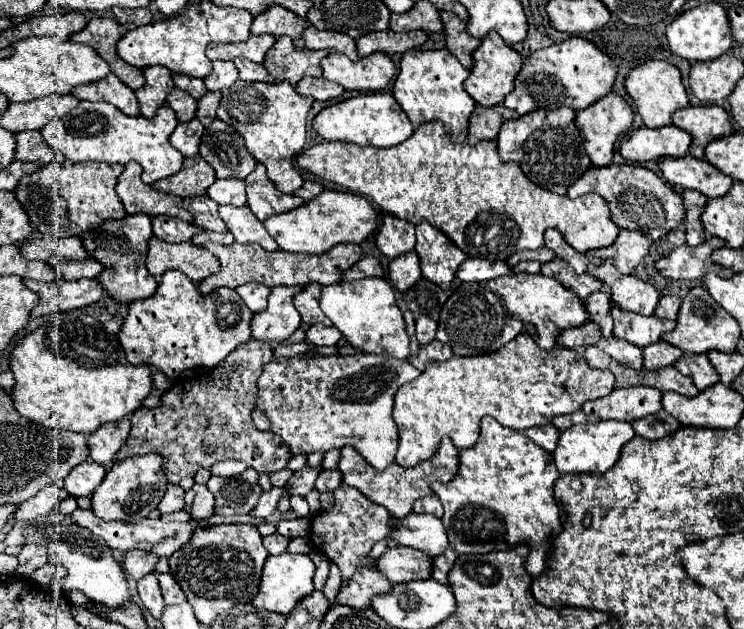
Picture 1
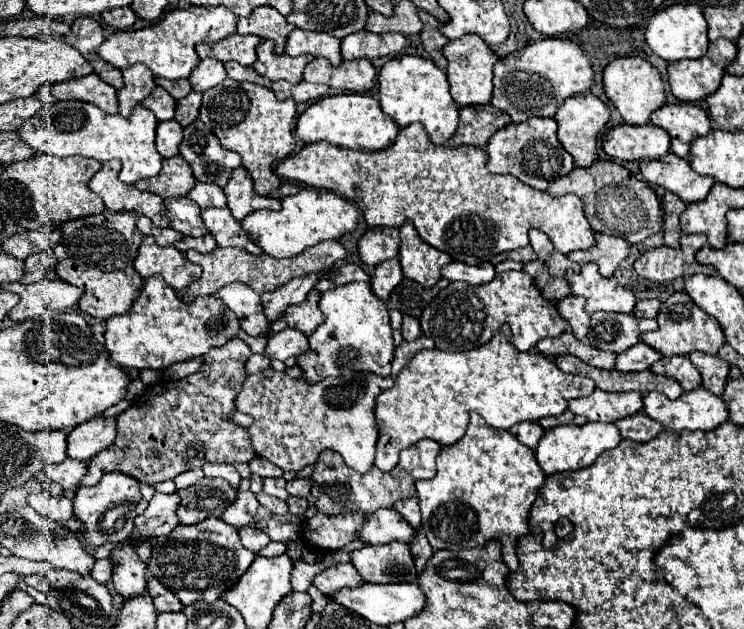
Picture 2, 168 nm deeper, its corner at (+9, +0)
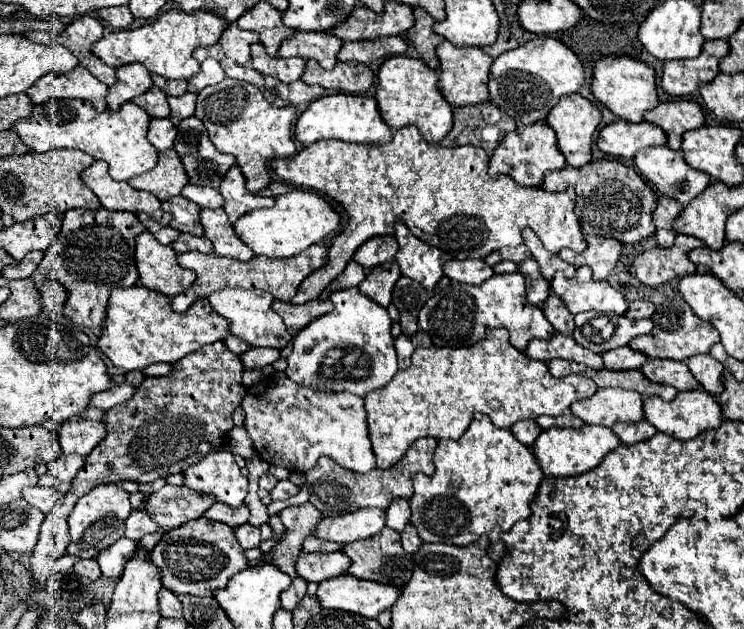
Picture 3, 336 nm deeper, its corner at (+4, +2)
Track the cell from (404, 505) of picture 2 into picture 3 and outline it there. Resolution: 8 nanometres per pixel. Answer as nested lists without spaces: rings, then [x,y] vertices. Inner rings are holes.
[[[394,499],[390,503],[390,507],[386,509],[386,525],[396,529],[396,531],[402,531],[408,525],[408,519],[410,519],[410,505],[408,505],[408,501]]]

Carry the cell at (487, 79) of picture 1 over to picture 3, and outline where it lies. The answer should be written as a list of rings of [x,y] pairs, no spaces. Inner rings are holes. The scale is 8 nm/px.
[[[444,41],[436,47],[436,55],[440,59],[440,71],[438,71],[438,89],[446,97],[446,101],[452,107],[462,107],[462,105],[476,105],[488,101],[488,73],[492,65],[492,57],[488,57],[482,49],[478,47],[454,47],[450,41]]]

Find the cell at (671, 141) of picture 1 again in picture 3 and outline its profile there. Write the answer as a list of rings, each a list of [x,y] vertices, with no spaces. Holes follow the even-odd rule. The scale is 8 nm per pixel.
[[[614,121],[602,129],[596,145],[606,155],[632,159],[634,151],[642,147],[666,145],[666,137],[658,125],[652,125],[648,121],[642,123]]]

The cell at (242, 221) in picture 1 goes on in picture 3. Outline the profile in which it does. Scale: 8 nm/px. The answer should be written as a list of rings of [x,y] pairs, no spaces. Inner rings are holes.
[[[202,209],[200,211],[200,223],[204,227],[204,235],[212,241],[214,253],[220,257],[232,257],[238,261],[250,261],[252,249],[246,247],[234,233],[232,223],[228,221],[226,213],[222,209]]]

